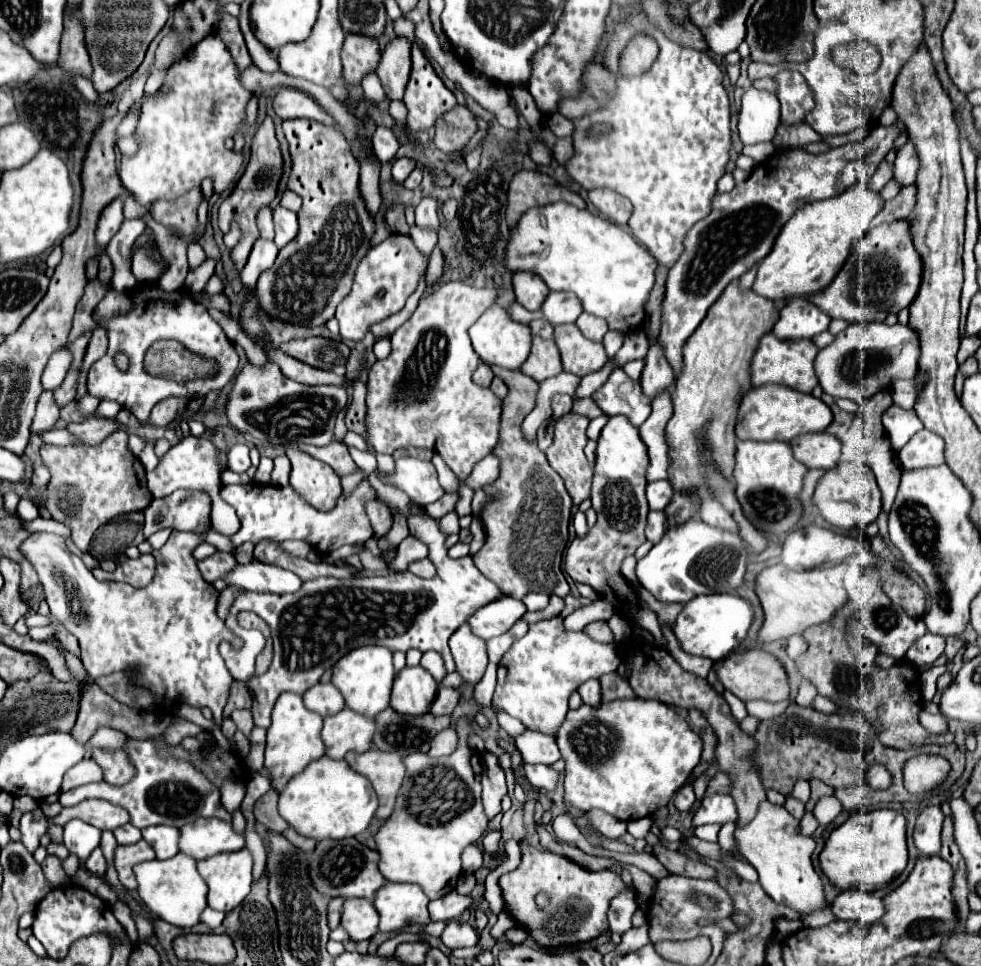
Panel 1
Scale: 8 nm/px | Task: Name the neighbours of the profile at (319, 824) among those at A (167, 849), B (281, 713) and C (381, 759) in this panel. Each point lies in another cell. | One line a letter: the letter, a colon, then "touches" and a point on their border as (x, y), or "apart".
A: apart
B: touches (300, 772)
C: touches (368, 780)

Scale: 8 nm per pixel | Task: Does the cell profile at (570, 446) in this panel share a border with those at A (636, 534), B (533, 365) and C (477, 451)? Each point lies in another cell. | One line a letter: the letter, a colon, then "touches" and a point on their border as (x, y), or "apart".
A: touches (591, 483)
B: apart
C: apart

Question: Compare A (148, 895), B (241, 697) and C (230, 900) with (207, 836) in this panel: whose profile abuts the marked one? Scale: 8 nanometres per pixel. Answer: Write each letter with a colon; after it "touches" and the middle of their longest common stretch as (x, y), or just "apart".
A: touches (188, 855)
B: apart
C: touches (221, 852)

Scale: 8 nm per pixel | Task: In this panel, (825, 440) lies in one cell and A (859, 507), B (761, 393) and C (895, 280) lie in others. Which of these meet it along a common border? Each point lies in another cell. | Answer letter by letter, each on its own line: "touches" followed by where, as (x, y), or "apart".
A: touches (832, 467)
B: touches (807, 432)
C: apart

